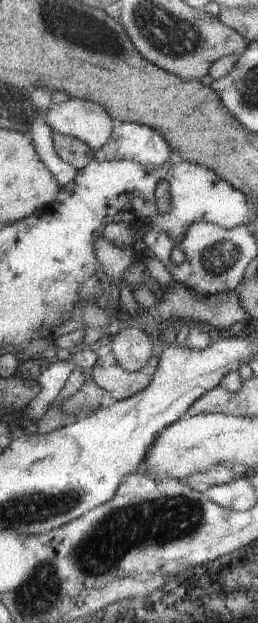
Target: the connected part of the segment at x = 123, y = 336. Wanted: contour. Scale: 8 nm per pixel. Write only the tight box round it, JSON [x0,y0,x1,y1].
[110,328,154,373]

